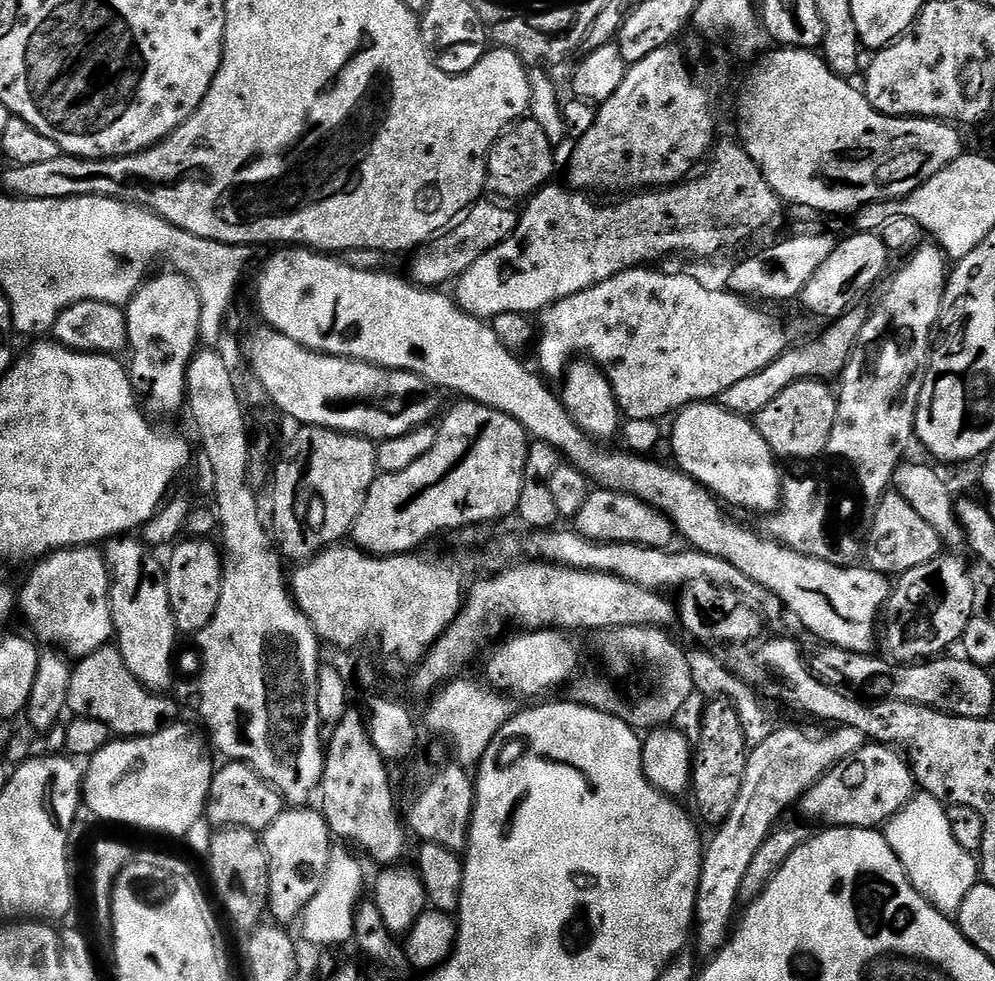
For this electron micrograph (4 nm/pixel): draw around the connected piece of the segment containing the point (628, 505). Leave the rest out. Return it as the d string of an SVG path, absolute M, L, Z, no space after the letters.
M589 491L574 523L575 531L598 544L643 544L645 548L667 549L674 537L672 523L661 512L627 492Z

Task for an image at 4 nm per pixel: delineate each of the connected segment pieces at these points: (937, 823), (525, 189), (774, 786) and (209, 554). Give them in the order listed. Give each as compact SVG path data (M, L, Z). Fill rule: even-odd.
M917 791L910 803L883 825L882 831L888 840L890 850L894 850L898 862L902 862L908 881L920 891L920 895L926 897L928 903L933 904L939 912L956 914L966 894L978 883L978 860L973 853L962 850L962 846L958 846L954 834L950 831L948 808L942 801L934 798L929 792Z
M531 118L516 121L508 131L496 139L488 152L487 191L489 193L492 191L493 197L504 202L527 201L553 179L552 171L556 168L556 156L552 152L555 152L554 146L550 138L546 138L542 126L538 126L538 122Z
M777 727L770 734L770 738L766 738L766 742L762 742L749 751L746 774L742 777L742 790L738 790L738 799L734 802L734 807L730 810L728 817L724 819L724 823L713 831L716 833L713 834L712 841L709 844L707 841L704 848L698 894L696 895L696 919L694 921L694 944L696 940L697 949L695 948L695 951L697 953L700 951L704 958L711 958L725 944L729 943L730 933L733 931L734 921L738 916L736 904L741 903L742 878L746 878L746 870L749 868L754 854L758 854L758 846L762 846L762 842L766 842L766 838L777 827L778 821L776 819L791 804L793 807L800 797L806 794L806 790L810 790L810 786L814 786L814 782L821 780L835 764L857 752L859 748L864 747L865 743L864 736L858 734L858 730L853 728L837 727L835 730L828 730L828 733L823 736L820 732L803 732L800 728Z
M192 538L186 541L188 542L177 543L171 549L172 557L166 560L168 601L172 607L177 633L195 634L202 631L214 618L214 610L218 606L220 597L222 556L217 545L207 544L210 543L207 539Z

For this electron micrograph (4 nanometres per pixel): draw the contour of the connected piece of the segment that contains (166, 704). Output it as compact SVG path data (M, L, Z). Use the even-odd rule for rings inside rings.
M115 646L99 648L94 654L75 661L70 674L67 711L72 716L94 718L102 722L116 738L154 735L168 725L177 723L176 704L167 695L144 688L122 662L120 649Z

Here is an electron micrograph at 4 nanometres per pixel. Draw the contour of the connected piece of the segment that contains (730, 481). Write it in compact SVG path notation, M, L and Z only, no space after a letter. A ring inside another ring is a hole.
M716 402L688 404L675 413L676 421L672 424L672 456L675 467L695 480L725 505L737 504L748 512L771 514L780 506L780 486L782 472L776 469L777 457L772 455L766 438L756 429L751 419L727 412Z

